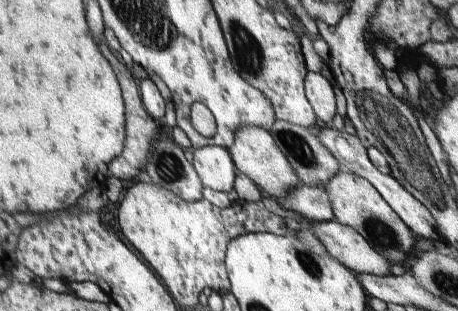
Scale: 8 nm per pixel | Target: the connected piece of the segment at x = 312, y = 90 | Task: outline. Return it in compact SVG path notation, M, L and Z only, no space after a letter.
M309 71L306 80L307 97L316 111L319 123L323 126L332 126L336 114L334 84L330 83L323 73Z

